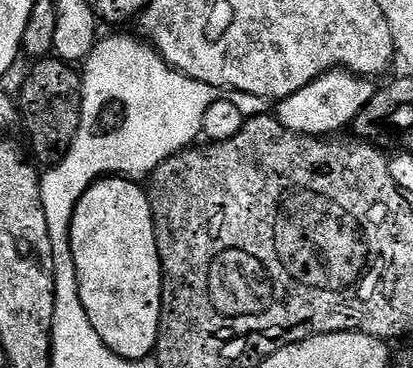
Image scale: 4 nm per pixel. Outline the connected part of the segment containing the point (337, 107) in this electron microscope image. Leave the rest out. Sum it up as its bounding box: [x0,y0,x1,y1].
[274,70,377,137]

